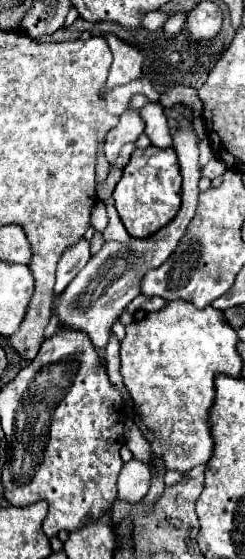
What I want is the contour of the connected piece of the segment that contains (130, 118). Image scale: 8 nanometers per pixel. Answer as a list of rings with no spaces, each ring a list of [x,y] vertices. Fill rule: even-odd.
[[[127,108],[123,114],[121,114],[121,120],[119,124],[109,130],[109,134],[105,136],[105,156],[109,162],[113,162],[121,150],[123,144],[127,142],[135,142],[139,138],[139,134],[143,134],[145,130],[145,122],[139,114],[139,110],[133,110],[133,108]]]

